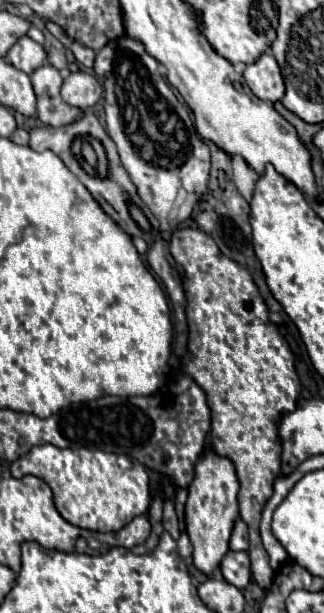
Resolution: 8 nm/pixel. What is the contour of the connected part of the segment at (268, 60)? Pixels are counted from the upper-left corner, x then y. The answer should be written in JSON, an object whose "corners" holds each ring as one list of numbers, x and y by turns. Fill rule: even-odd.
{"corners":[[268,53,260,55,258,61,246,65,244,79,252,93,262,101,280,101,284,95,284,81,276,59]]}

